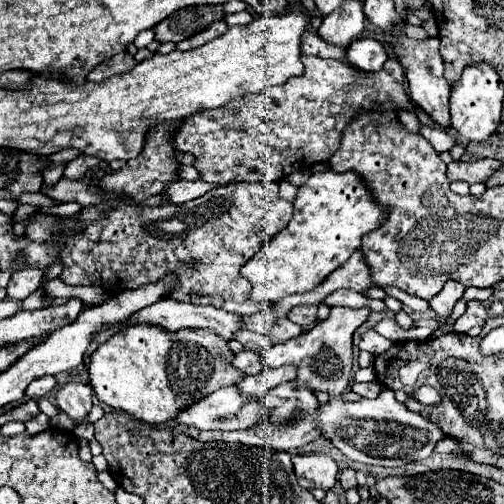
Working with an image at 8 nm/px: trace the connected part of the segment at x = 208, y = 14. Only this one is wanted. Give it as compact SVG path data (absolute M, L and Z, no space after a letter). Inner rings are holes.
M199 5L199 7L185 7L173 15L169 15L167 19L163 19L161 23L157 23L153 27L155 31L155 39L159 43L179 43L195 33L199 33L201 29L205 29L207 25L211 25L213 21L223 19L223 7L221 5Z

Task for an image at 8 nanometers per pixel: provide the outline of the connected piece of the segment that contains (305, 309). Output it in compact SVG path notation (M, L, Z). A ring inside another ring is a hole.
M297 305L289 311L287 315L293 323L305 327L313 327L315 325L315 317L317 317L317 305Z

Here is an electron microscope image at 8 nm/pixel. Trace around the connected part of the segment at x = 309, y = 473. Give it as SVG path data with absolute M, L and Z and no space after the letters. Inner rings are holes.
M325 453L293 455L295 477L303 489L331 489L337 481L337 463Z

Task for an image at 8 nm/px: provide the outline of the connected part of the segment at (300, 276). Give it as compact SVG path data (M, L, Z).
M327 169L313 173L295 195L289 225L261 245L247 265L241 267L241 275L253 285L251 295L259 303L275 303L287 295L311 291L361 247L363 235L377 229L383 221L385 207L369 193L355 171L335 173Z

